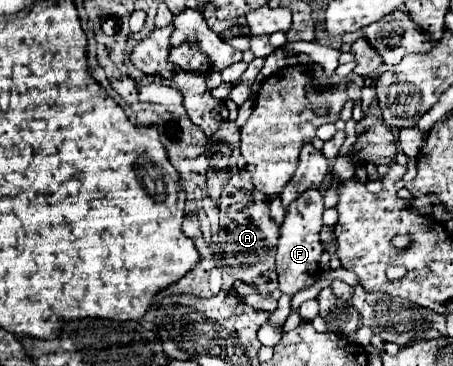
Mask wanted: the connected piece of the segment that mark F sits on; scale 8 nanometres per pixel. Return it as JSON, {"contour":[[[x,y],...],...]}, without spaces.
{"contour":[[[310,188],[304,192],[298,200],[294,200],[286,212],[286,220],[280,228],[280,240],[276,248],[276,270],[278,270],[278,282],[280,290],[288,296],[294,296],[296,292],[310,288],[318,276],[320,276],[320,256],[324,252],[320,242],[320,228],[322,228],[322,190]]]}

